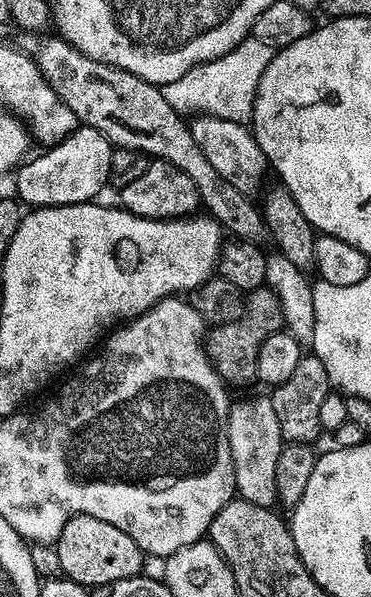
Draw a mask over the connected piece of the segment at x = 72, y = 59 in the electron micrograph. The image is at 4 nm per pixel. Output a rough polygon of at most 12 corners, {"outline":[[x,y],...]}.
{"outline":[[22,34],[78,124],[183,169],[230,236],[266,234],[262,208],[215,173],[158,84]]}

